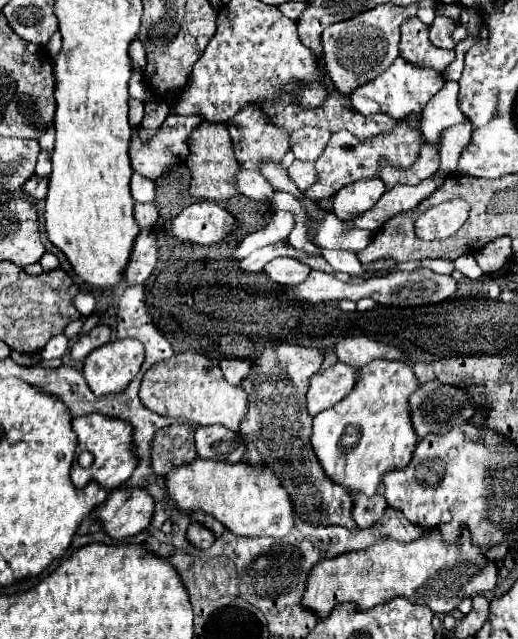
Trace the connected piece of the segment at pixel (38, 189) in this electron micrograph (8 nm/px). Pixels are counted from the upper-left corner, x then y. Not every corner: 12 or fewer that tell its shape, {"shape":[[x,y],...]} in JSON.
{"shape":[[32,177],[24,185],[24,193],[34,201],[46,197],[48,181]]}

